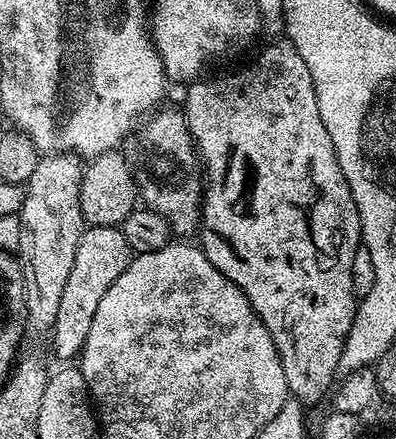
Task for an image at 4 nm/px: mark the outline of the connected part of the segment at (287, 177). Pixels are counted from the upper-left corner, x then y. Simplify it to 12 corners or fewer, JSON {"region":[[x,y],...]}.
{"region":[[290,41],[187,88],[201,246],[296,400],[332,390],[361,221]]}

